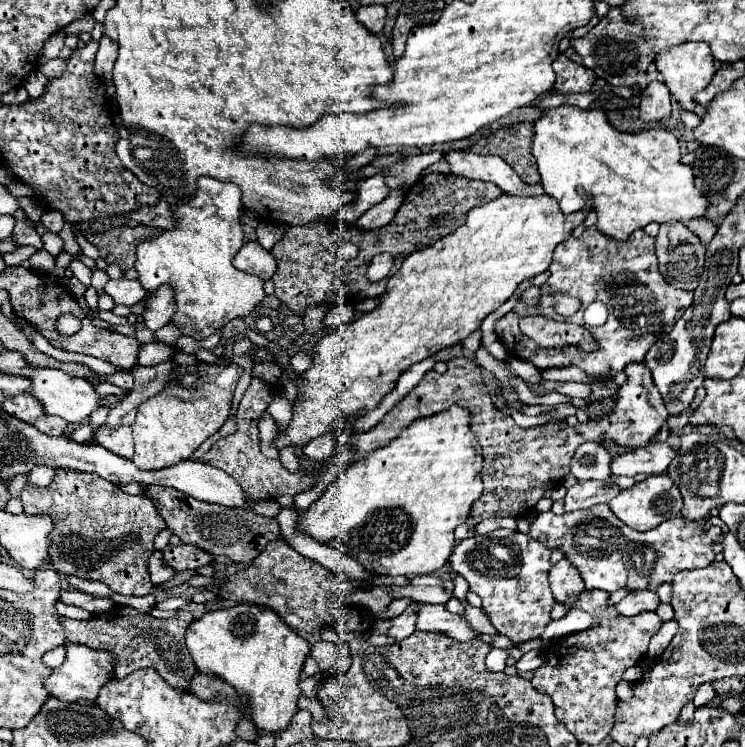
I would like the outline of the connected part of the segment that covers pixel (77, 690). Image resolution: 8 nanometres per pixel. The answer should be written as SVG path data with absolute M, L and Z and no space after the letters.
M69 643L65 663L61 667L53 669L53 673L45 681L45 687L51 695L61 697L67 703L75 703L75 701L93 703L97 699L99 689L111 679L111 665L113 663L115 663L115 657L111 657L111 653L107 653L107 651L93 651L85 645Z

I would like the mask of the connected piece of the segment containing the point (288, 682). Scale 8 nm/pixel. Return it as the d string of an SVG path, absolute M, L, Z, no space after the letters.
M239 603L229 609L207 611L187 627L185 643L201 673L223 677L229 685L247 695L253 721L261 731L283 731L299 711L299 675L309 655L309 643L273 609Z

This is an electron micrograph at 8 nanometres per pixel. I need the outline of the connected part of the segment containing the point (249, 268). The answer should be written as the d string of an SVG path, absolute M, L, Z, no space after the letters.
M257 241L245 243L241 247L241 251L235 255L233 265L239 271L245 271L245 273L251 273L251 275L261 277L263 281L271 279L271 275L277 269L277 263L275 263L273 255L269 251L265 251Z

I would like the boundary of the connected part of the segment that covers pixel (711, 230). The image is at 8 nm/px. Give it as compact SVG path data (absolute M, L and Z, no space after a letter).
M693 219L685 223L708 246L717 231L716 225L706 219Z

